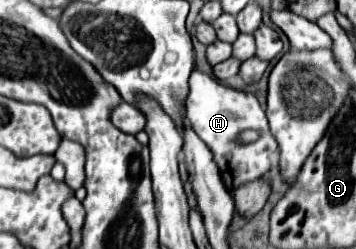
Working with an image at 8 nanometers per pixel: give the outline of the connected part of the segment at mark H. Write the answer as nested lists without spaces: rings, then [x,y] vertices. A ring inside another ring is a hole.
[[[194,70],[190,76],[190,94],[186,100],[186,118],[192,130],[202,138],[202,142],[212,150],[214,162],[220,168],[222,182],[228,190],[238,188],[244,182],[252,182],[268,174],[270,170],[270,152],[278,150],[276,138],[268,130],[266,112],[254,94],[236,90],[220,84],[212,74],[204,70]],[[242,130],[258,130],[260,138],[252,144],[236,144],[236,136]]]

